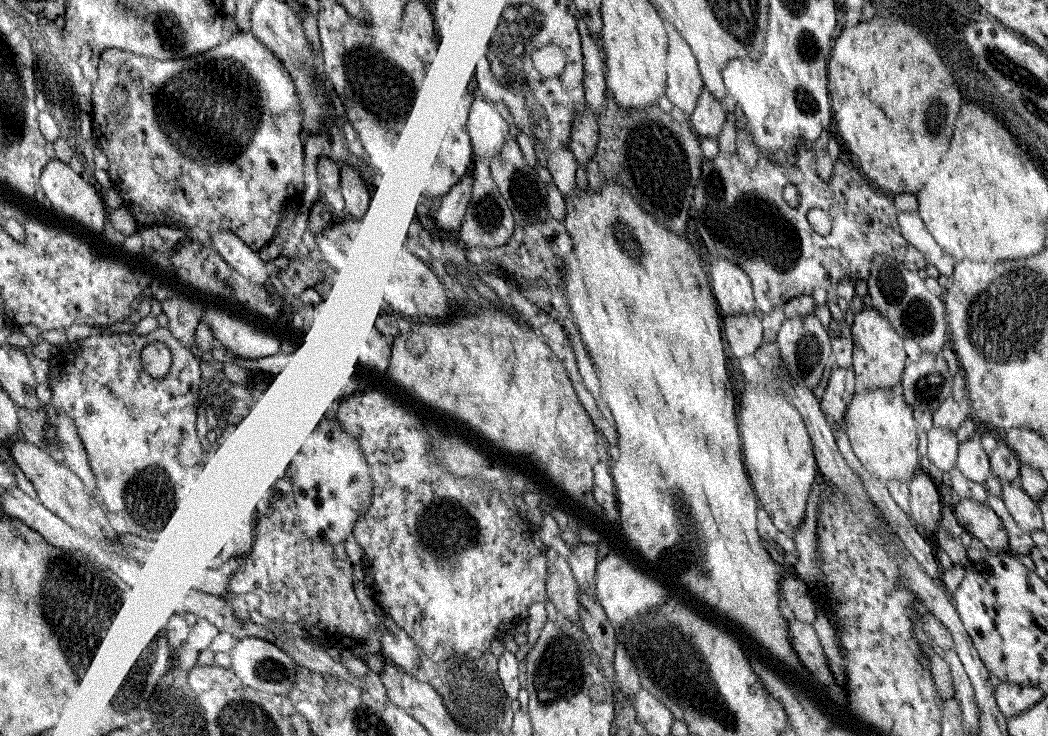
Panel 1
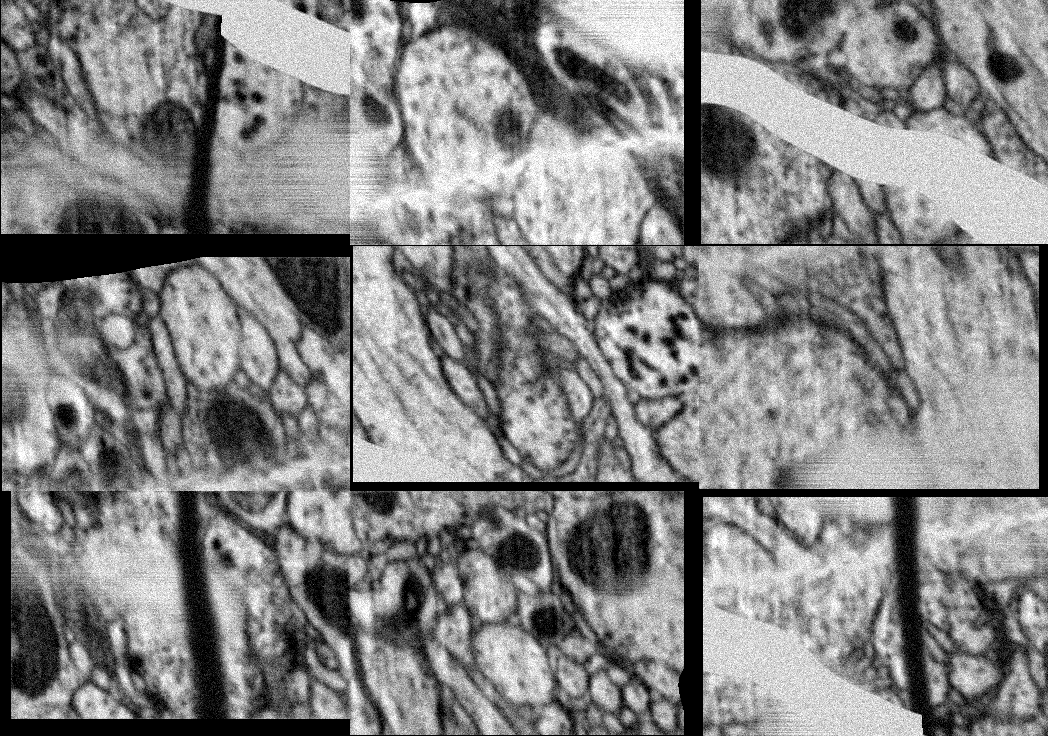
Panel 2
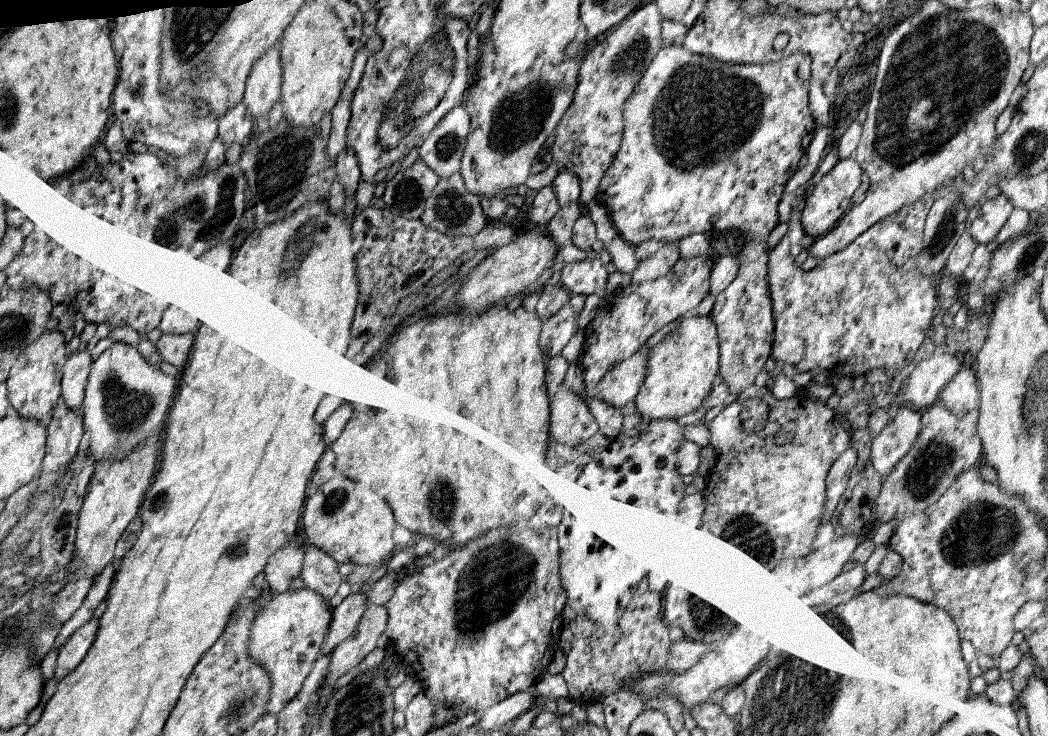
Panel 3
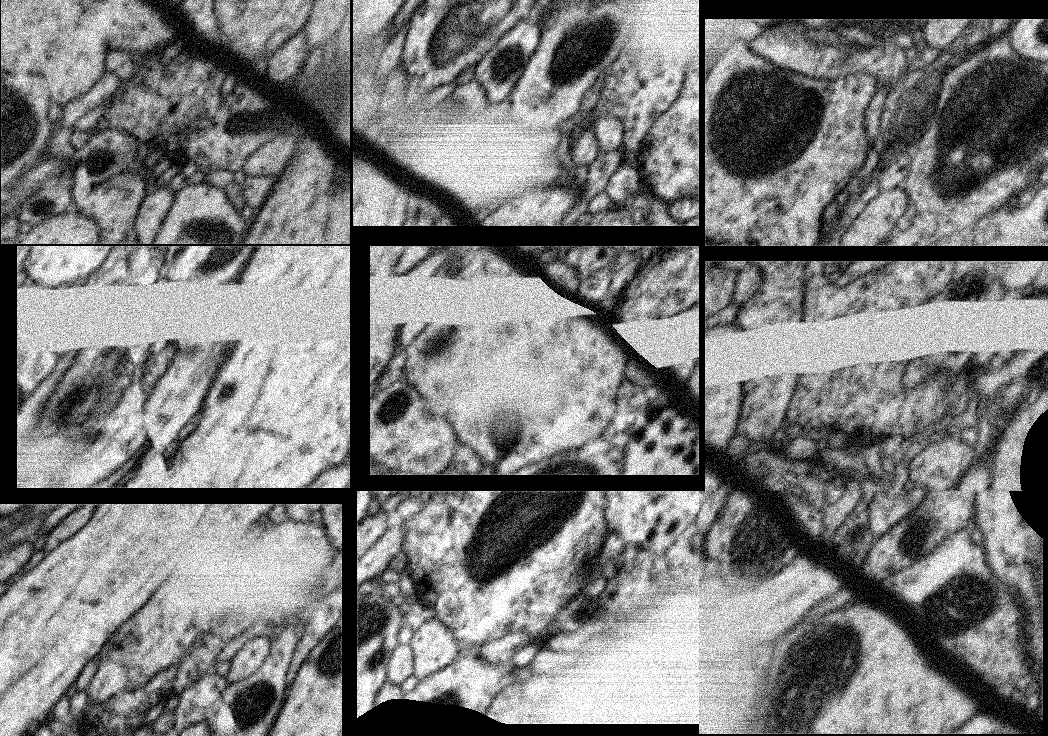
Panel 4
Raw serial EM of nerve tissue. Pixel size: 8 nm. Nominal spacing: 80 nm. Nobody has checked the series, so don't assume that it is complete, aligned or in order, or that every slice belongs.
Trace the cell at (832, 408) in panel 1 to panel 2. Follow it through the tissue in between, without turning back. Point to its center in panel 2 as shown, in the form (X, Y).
(453, 632)

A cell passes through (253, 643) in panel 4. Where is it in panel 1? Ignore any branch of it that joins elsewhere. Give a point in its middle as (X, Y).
(657, 720)

